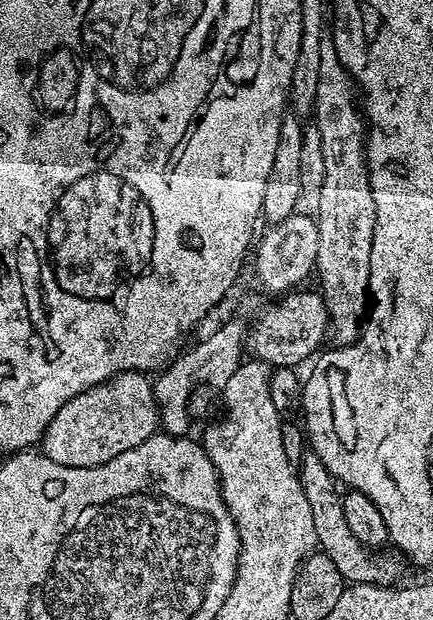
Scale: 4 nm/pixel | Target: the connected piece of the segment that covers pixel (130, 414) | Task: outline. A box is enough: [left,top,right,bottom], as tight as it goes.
[39,372,159,468]

